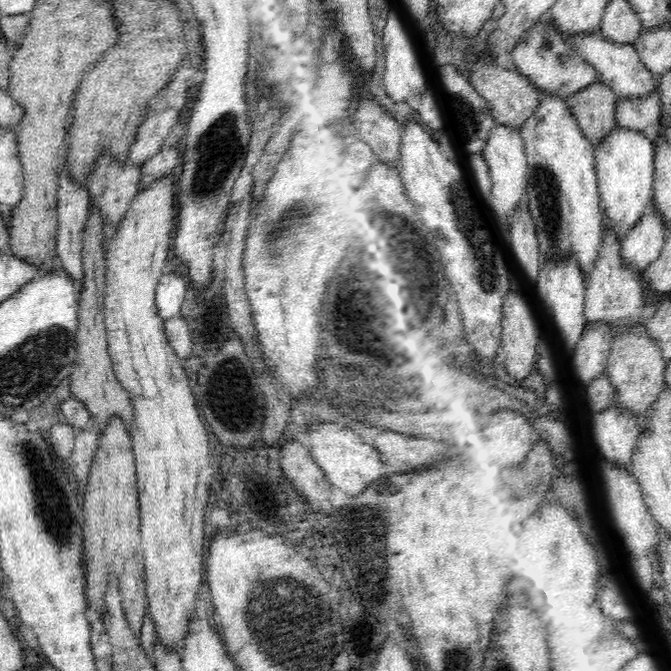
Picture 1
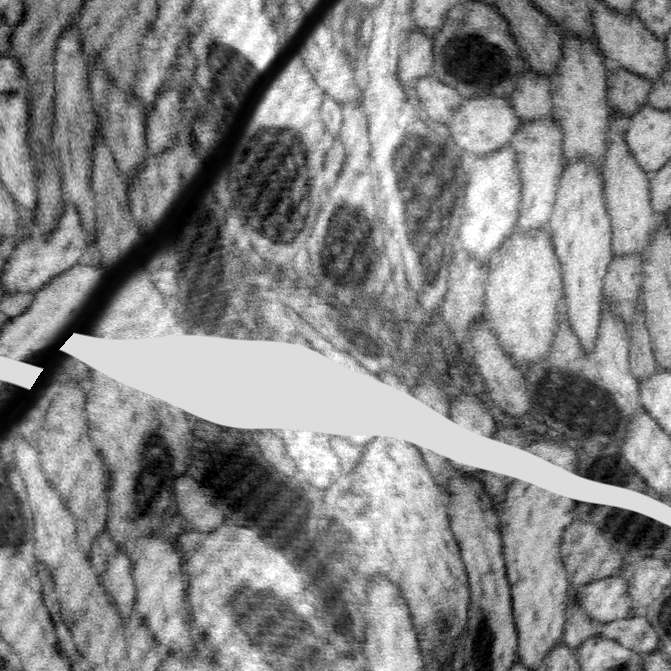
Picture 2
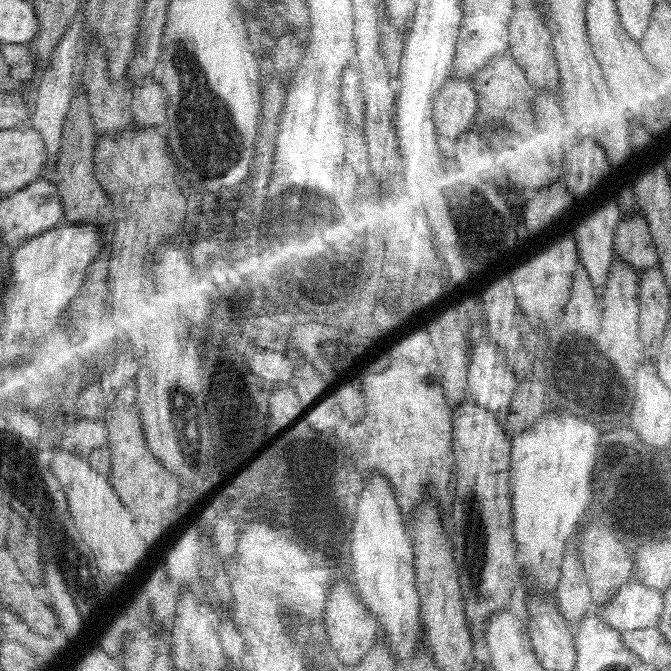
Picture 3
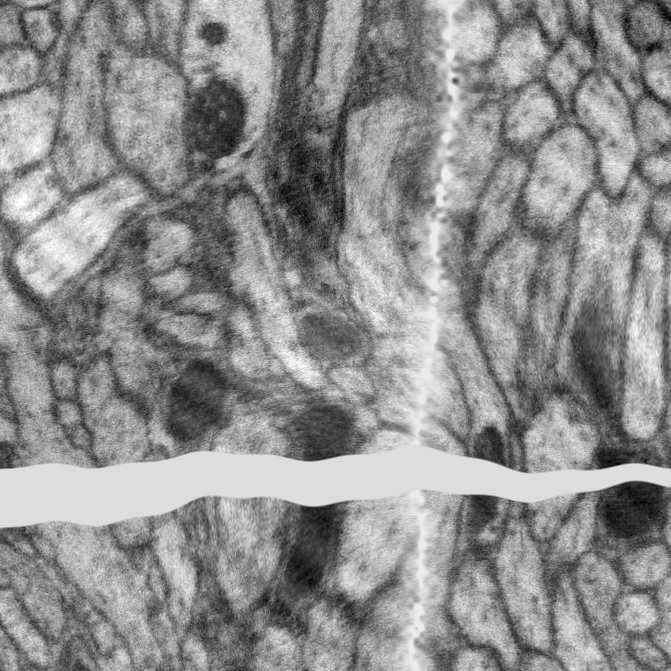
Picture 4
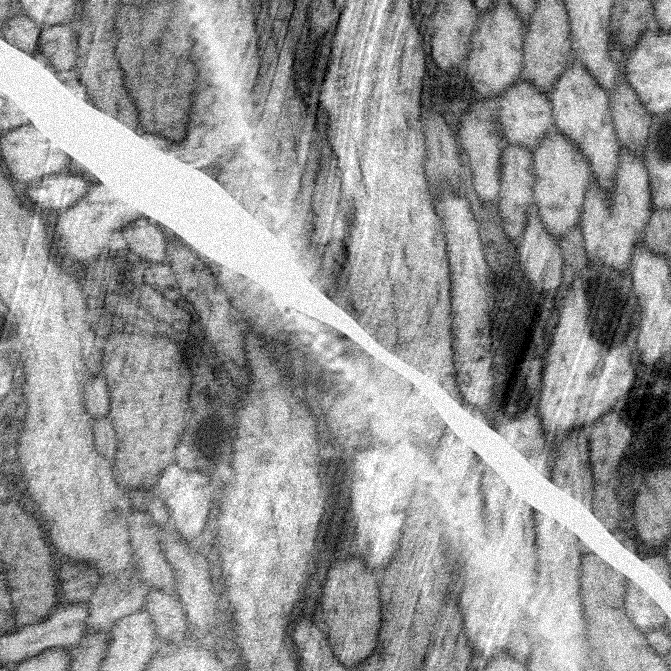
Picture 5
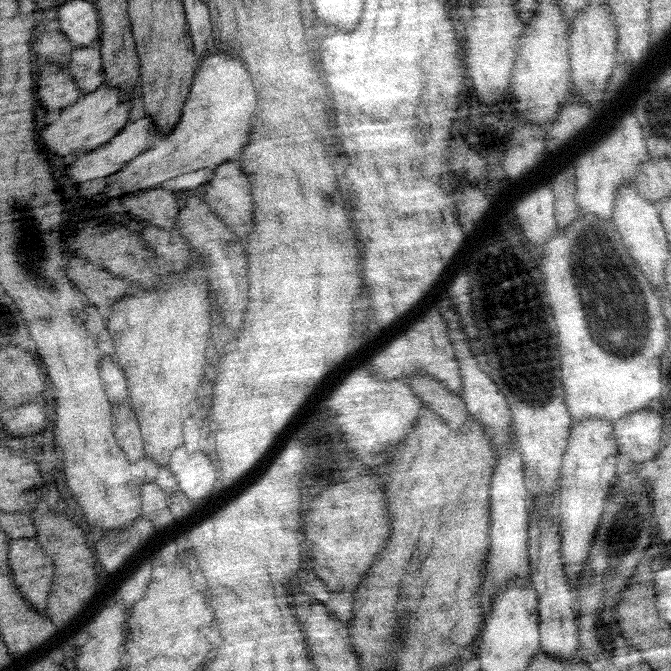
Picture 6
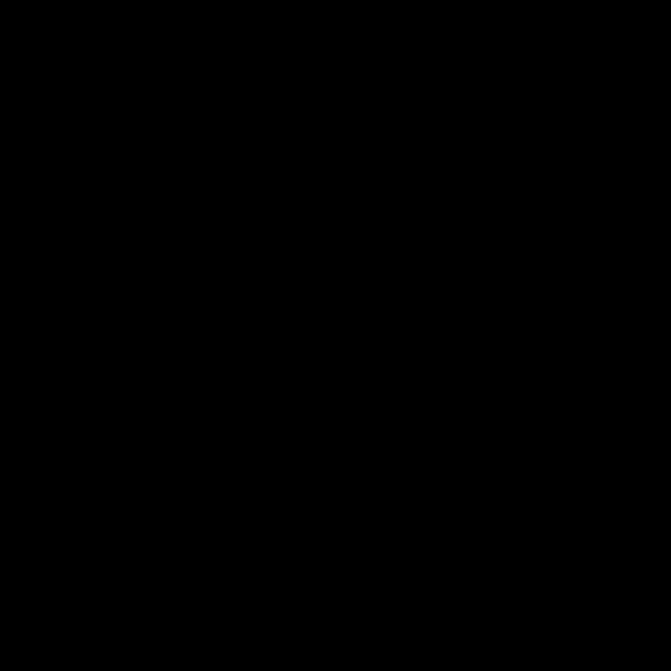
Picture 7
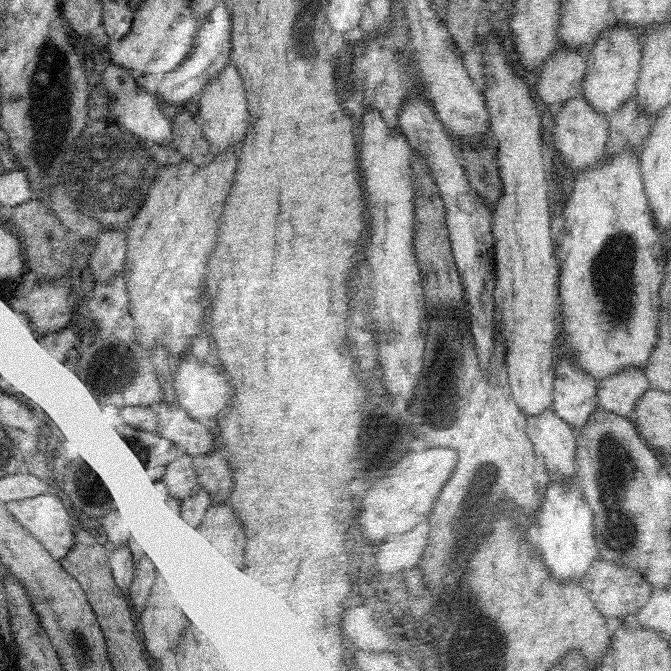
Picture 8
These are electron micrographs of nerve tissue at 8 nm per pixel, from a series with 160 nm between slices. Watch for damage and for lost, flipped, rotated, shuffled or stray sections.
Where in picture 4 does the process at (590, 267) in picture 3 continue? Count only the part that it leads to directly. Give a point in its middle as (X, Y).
(600, 105)

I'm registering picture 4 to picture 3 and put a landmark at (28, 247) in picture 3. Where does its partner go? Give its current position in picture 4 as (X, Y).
(11, 264)

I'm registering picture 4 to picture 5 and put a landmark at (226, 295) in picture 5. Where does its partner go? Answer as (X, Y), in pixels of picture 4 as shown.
(245, 268)

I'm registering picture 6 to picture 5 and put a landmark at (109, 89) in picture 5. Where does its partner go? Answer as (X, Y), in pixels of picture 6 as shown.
(114, 115)

